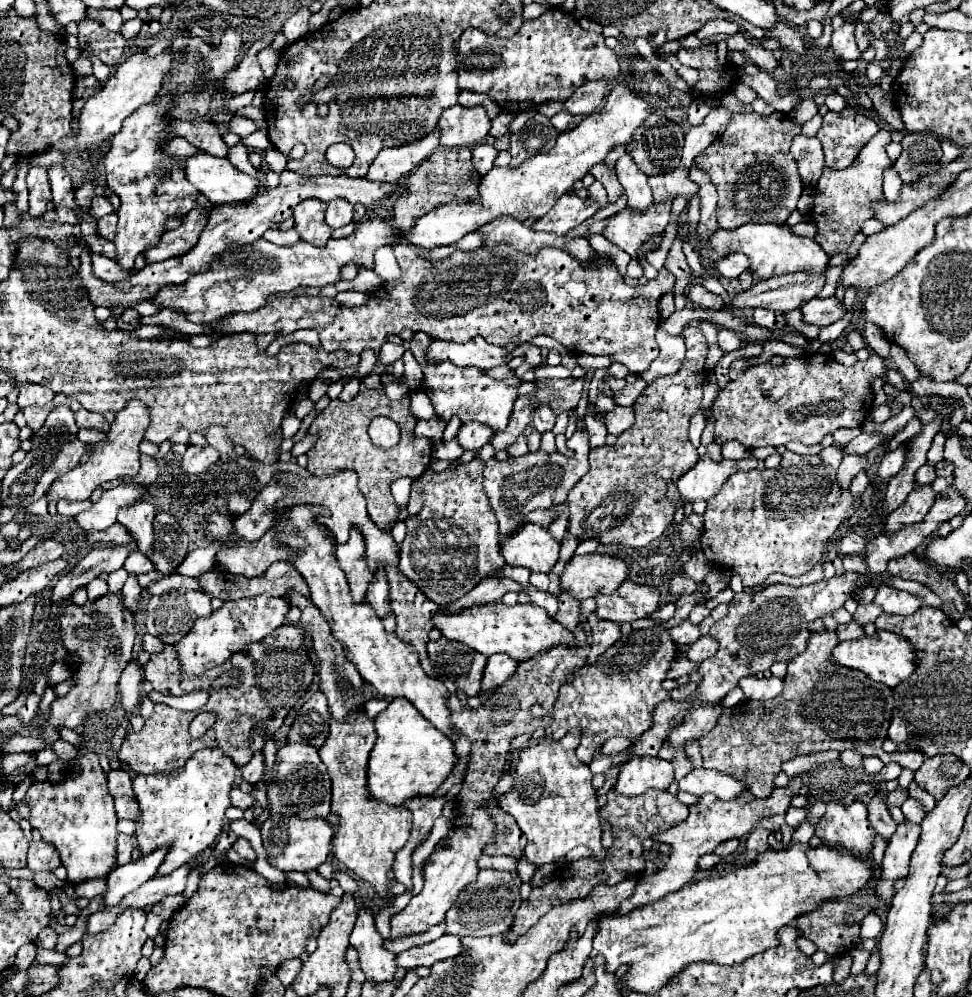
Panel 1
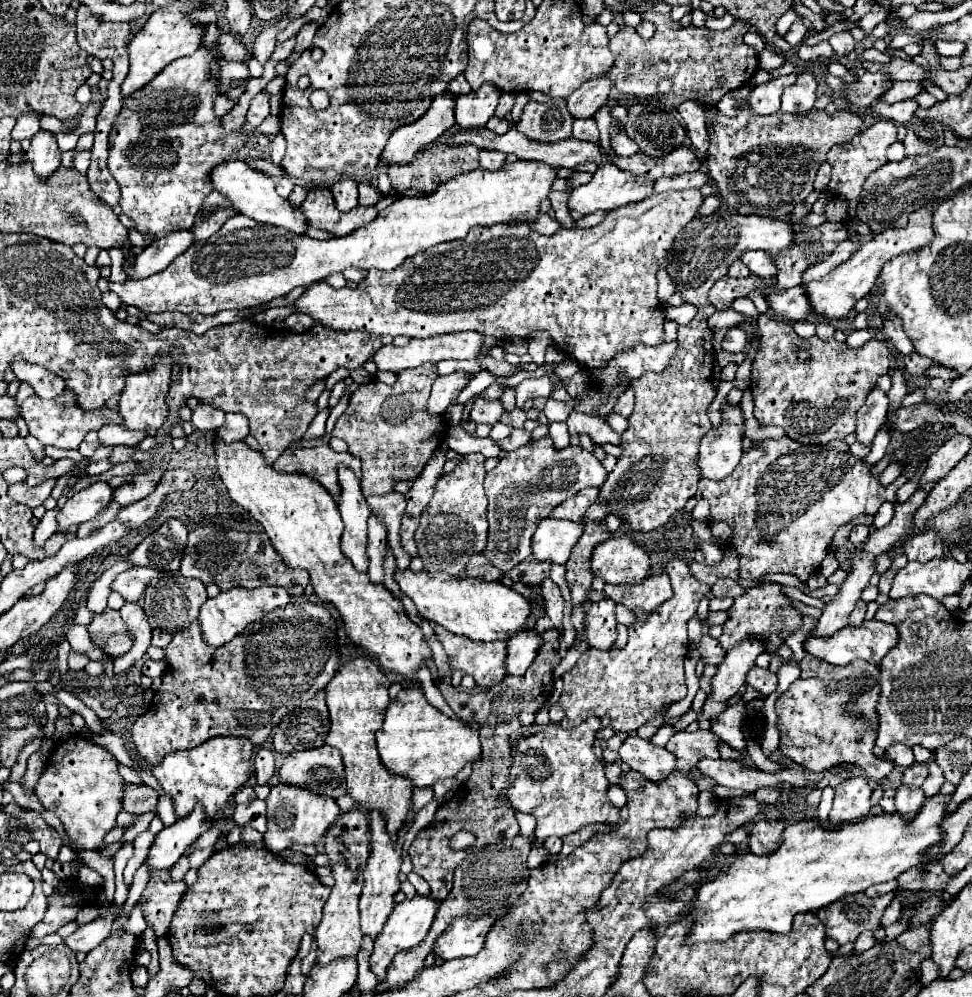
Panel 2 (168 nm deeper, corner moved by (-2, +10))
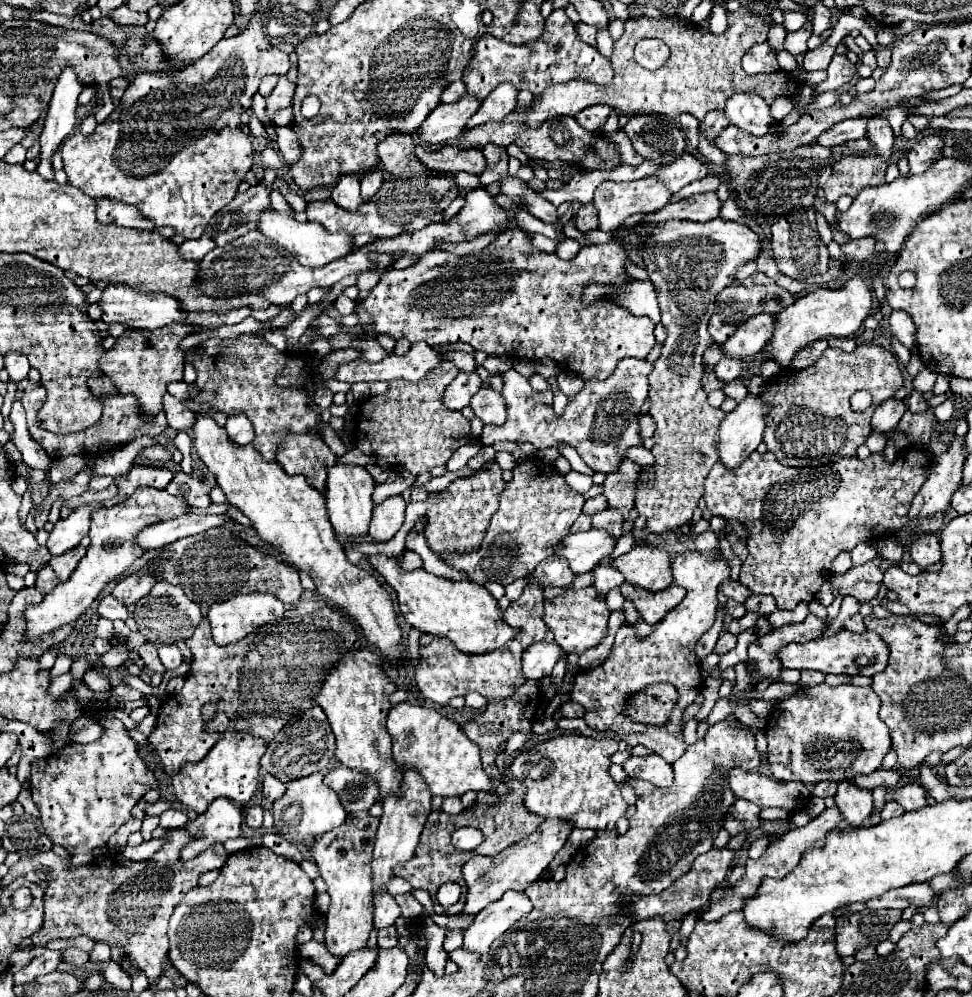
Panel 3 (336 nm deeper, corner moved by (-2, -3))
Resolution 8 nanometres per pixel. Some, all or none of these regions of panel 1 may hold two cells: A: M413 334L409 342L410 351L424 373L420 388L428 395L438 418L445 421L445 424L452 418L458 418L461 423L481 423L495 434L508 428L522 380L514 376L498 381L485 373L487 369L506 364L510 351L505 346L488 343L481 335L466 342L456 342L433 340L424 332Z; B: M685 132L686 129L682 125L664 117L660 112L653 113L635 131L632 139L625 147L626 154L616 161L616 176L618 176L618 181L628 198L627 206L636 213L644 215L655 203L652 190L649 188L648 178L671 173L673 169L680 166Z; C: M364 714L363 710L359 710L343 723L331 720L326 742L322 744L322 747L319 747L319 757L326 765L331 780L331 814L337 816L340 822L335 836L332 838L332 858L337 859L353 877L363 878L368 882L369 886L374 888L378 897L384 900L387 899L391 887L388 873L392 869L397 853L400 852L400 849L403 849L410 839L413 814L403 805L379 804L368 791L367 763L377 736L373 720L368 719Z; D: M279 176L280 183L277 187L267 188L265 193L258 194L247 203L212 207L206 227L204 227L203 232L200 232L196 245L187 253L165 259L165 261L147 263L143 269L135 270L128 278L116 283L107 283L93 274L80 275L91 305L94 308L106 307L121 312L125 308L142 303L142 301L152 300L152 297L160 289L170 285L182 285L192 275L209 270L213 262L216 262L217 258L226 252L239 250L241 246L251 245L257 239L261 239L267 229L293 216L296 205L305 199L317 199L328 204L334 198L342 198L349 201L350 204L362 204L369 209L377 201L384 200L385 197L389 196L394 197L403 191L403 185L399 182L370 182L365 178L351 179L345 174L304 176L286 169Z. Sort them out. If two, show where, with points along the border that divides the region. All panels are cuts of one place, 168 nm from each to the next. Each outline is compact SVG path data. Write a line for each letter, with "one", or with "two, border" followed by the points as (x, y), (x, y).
A: two, border (433, 340), (426, 352), (430, 360), (450, 360), (458, 366), (472, 365), (484, 370)
B: two, border (626, 154), (636, 166), (648, 177)
C: one
D: one

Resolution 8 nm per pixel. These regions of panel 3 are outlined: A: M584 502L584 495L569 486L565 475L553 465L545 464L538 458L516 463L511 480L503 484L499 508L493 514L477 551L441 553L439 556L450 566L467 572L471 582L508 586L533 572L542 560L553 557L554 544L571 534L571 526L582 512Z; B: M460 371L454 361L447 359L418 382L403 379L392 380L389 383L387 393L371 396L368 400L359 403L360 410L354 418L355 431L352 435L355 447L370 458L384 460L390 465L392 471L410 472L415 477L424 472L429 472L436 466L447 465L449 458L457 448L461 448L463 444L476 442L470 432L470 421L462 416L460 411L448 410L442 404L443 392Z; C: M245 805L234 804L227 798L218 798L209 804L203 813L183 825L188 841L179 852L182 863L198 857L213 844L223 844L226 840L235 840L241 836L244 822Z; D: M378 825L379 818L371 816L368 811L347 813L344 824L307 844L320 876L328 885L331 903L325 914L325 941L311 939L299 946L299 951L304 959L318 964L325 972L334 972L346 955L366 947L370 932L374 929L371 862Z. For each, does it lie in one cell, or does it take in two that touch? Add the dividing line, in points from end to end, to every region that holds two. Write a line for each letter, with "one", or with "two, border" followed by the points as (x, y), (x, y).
A: one
B: one
C: one
D: two, border (325, 941), (326, 949), (336, 958), (340, 959)

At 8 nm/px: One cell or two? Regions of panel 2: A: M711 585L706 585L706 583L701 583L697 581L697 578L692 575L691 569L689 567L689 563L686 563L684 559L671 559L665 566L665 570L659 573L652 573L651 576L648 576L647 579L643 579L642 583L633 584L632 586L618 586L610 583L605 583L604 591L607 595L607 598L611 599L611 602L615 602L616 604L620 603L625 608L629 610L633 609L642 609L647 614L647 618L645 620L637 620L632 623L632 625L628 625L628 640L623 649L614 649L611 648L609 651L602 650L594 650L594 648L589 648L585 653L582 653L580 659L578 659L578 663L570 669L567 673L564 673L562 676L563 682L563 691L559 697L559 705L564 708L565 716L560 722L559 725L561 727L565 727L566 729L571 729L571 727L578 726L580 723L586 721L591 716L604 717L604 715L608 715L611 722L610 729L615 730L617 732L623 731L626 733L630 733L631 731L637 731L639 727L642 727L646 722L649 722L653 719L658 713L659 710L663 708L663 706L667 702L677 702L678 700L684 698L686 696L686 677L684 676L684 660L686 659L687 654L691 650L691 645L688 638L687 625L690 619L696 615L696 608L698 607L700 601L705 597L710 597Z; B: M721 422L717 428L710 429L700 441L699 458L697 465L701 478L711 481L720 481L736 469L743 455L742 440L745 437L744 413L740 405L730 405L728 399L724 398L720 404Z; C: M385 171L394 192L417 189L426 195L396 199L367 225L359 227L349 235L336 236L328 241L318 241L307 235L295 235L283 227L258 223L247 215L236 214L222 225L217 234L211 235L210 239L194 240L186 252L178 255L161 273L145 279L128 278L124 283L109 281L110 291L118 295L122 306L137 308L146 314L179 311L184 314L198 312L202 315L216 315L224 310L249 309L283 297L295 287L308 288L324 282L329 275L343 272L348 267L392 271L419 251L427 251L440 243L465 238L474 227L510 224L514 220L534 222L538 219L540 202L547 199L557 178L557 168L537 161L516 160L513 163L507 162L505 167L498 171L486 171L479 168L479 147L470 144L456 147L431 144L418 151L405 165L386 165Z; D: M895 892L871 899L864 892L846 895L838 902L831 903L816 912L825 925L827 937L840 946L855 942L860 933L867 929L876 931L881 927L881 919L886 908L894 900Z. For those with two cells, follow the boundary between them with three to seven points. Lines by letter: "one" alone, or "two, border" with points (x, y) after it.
A: two, border (665, 571), (671, 584), (672, 595), (654, 610), (646, 613)
B: one
C: two, border (478, 168), (448, 178), (426, 195)
D: one

